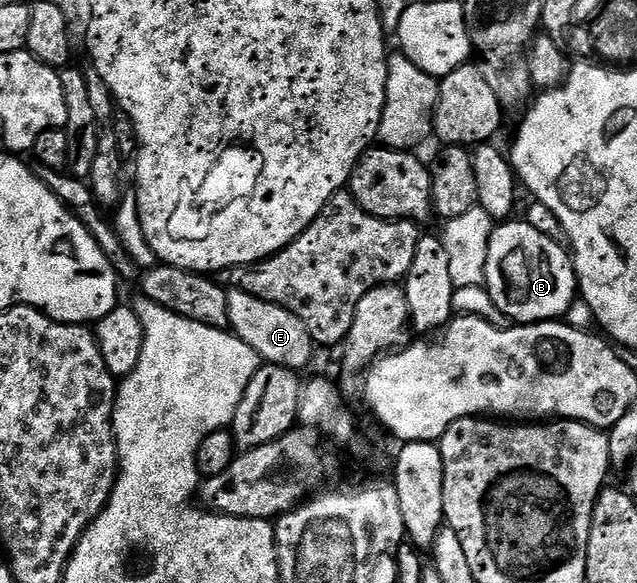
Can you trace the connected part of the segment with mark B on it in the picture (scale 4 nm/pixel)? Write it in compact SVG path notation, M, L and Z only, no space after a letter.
M517 218L494 227L484 287L488 288L491 298L495 298L495 306L499 306L510 321L518 325L542 324L544 320L564 317L573 307L579 296L577 269L566 245L562 244L556 244L533 224L520 224Z

